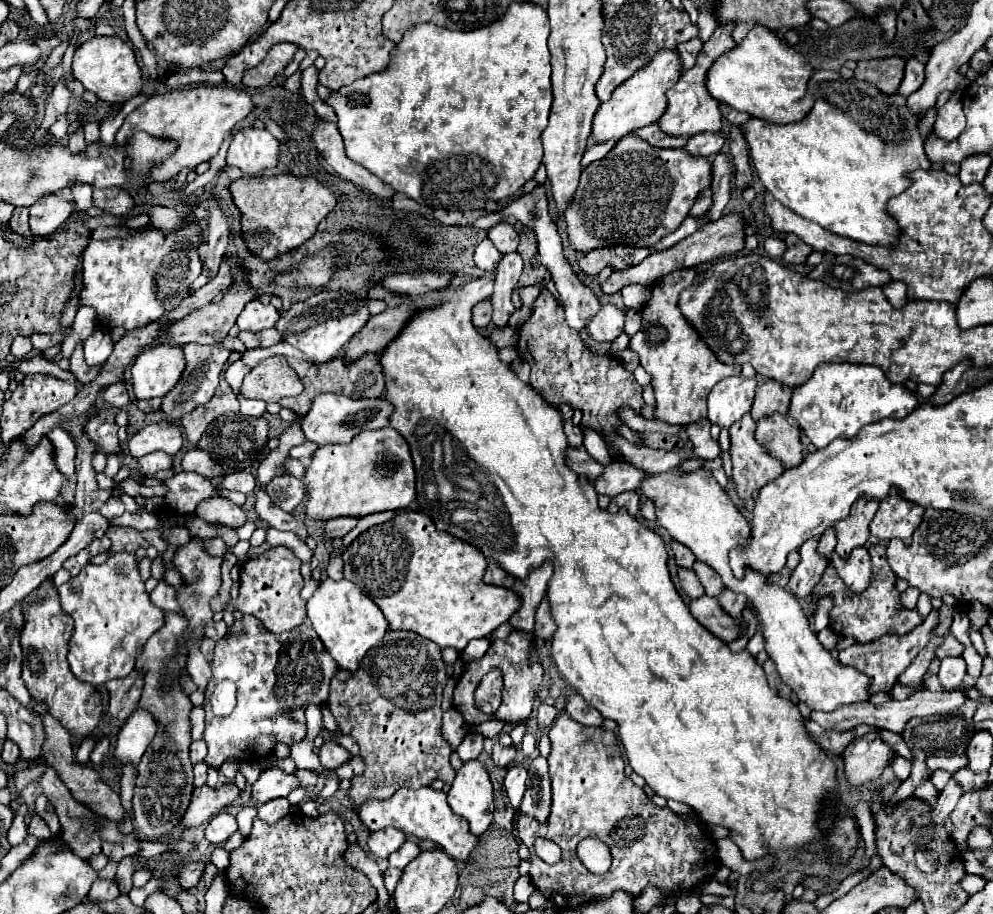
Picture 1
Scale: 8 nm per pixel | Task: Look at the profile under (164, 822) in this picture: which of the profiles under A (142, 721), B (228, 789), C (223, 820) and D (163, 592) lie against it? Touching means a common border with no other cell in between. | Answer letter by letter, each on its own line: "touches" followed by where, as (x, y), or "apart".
A: touches (155, 731)
B: touches (187, 806)
C: apart
D: touches (173, 611)

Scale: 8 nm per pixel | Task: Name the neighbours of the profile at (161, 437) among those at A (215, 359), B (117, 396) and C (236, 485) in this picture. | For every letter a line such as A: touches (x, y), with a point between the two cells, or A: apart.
A: touches (171, 421)
B: apart
C: apart

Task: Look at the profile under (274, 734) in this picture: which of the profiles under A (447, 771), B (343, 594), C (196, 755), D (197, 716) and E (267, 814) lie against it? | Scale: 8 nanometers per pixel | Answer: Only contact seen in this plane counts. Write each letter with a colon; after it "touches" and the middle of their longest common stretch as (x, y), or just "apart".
A: touches (330, 686)
B: touches (323, 644)
C: touches (206, 748)
D: touches (204, 721)
E: apart

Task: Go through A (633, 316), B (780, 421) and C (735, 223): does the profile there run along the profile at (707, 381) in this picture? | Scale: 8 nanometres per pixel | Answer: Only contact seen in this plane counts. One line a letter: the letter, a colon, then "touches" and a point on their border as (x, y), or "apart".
A: touches (642, 323)
B: apart
C: touches (671, 272)

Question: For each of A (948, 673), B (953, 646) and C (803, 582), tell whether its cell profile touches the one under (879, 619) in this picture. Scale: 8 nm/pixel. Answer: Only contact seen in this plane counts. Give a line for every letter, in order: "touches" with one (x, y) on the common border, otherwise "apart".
A: apart
B: apart
C: touches (820, 579)

